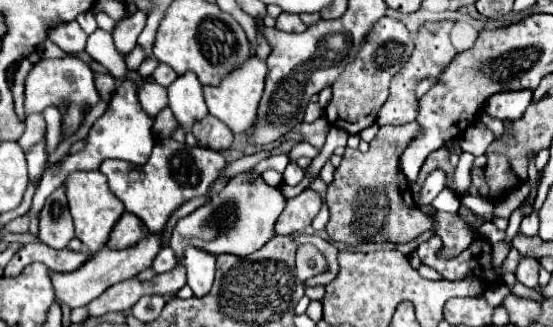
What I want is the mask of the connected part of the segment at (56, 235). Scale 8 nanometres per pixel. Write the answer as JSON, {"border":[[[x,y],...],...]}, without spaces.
{"border":[[[56,188],[40,212],[40,240],[52,248],[66,248],[74,238],[74,226],[66,202],[66,188]]]}

